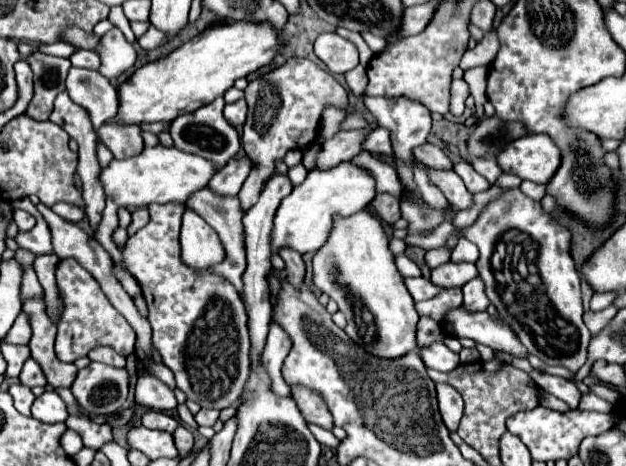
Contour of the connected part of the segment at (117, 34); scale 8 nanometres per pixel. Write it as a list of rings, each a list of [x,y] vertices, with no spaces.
[[[113,27],[111,31],[107,31],[101,37],[99,47],[95,49],[95,53],[101,59],[99,73],[105,75],[107,79],[119,77],[125,69],[133,67],[135,57],[137,57],[133,45],[127,43],[127,39],[123,37],[123,33],[117,27]]]

